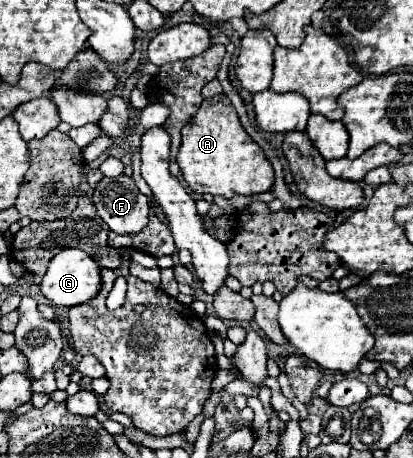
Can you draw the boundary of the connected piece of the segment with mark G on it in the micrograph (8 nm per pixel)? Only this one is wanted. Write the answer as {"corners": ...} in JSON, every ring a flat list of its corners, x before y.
{"corners":[[67,248,49,262,49,270,41,282,41,294,61,308,73,308,77,304,85,304,87,300,93,300,99,294,99,284,101,284,99,270,101,266,91,256,87,256,79,248]]}

